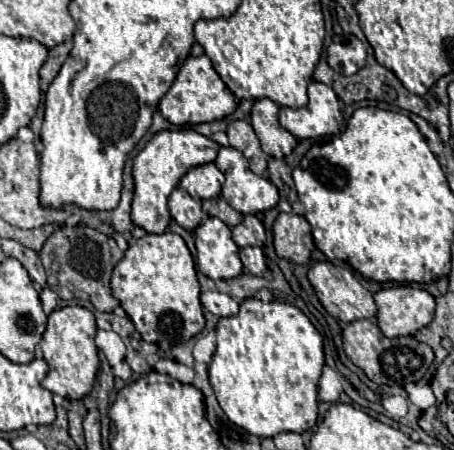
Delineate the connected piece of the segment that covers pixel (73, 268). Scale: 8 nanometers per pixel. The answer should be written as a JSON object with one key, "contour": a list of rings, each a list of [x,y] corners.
{"contour":[[[84,226],[56,230],[40,250],[40,260],[48,276],[48,288],[52,288],[64,300],[88,300],[100,312],[112,312],[120,306],[110,292],[110,276],[122,256],[124,252],[120,252],[114,238],[106,236],[102,230]]]}

